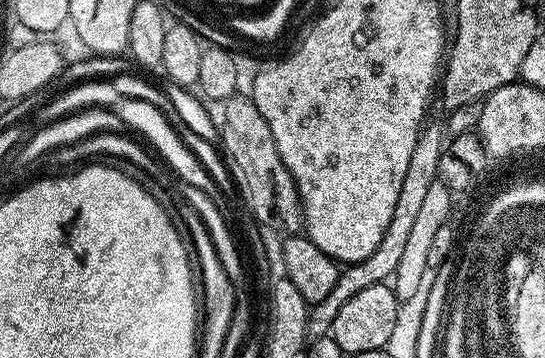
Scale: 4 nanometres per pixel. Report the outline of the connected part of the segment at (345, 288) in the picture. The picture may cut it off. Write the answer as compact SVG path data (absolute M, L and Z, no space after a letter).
M431 120L422 128L418 143L415 144L414 152L410 157L406 176L402 183L402 190L399 192L397 203L395 203L394 217L390 221L386 235L383 236L378 249L372 255L356 264L345 266L329 295L311 306L307 321L307 340L309 342L317 341L331 332L334 318L338 315L339 308L347 300L352 299L354 295L358 295L358 292L365 287L383 284L395 274L398 262L402 259L407 238L410 236L411 227L413 227L419 209L422 207L428 187L439 178L441 155L445 150L447 137L447 124L443 120L434 122Z

